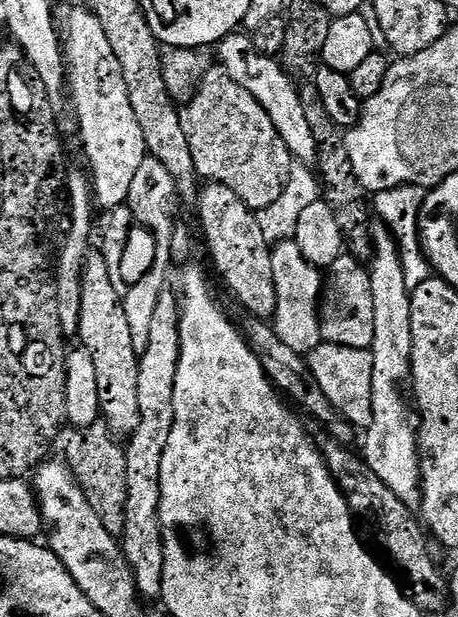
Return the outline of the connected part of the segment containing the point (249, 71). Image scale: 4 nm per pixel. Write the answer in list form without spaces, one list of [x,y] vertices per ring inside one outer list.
[[[238,31],[226,35],[217,44],[217,51],[221,61],[219,64],[222,66],[223,71],[232,81],[238,83],[260,103],[262,109],[270,117],[274,129],[276,129],[282,141],[286,143],[286,147],[293,155],[293,158],[300,163],[313,162],[315,160],[315,141],[304,116],[300,99],[301,94],[299,88],[296,89],[292,83],[294,82],[293,78],[281,62],[273,56],[257,52],[250,37]]]

